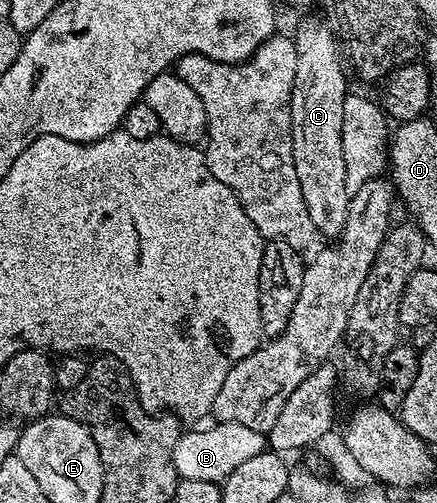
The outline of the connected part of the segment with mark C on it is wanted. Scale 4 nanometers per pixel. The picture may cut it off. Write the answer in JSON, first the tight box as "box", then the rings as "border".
{"box":[291,21,351,239],"border":[[[307,21],[300,27],[296,33],[293,33],[295,42],[295,50],[297,51],[297,75],[293,77],[293,95],[291,96],[291,138],[293,139],[293,167],[297,167],[297,179],[301,179],[301,196],[305,199],[305,207],[309,211],[309,219],[313,219],[313,227],[316,234],[320,238],[331,237],[327,239],[338,239],[341,231],[345,227],[345,219],[349,215],[349,203],[351,202],[351,194],[347,191],[345,183],[345,151],[341,147],[341,135],[343,134],[343,107],[345,99],[349,96],[347,89],[347,75],[343,71],[345,69],[345,61],[339,58],[339,45],[335,42],[335,37],[331,34],[331,29],[323,21]]]}

